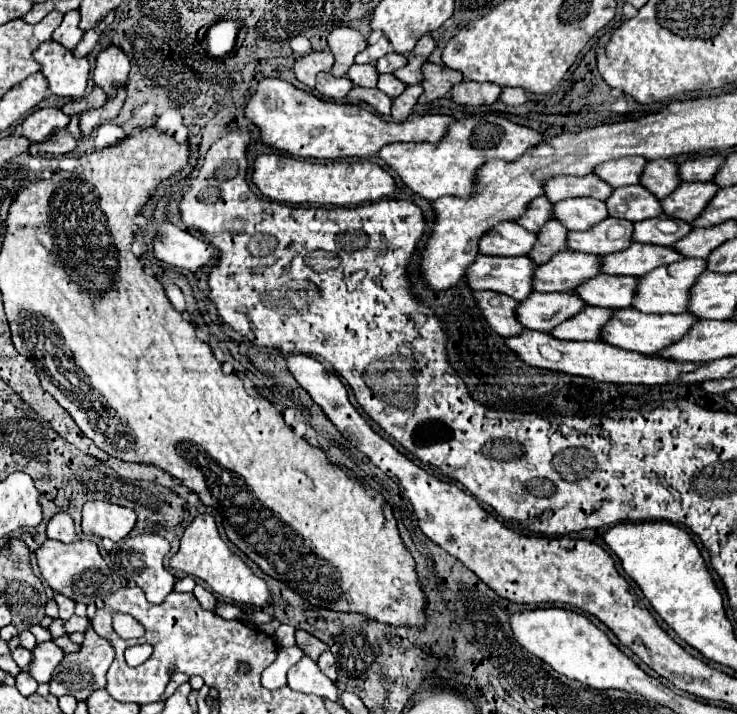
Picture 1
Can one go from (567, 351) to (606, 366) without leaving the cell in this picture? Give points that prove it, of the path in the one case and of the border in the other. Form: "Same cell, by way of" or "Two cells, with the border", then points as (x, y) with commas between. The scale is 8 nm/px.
Same cell, by way of (590, 351)

